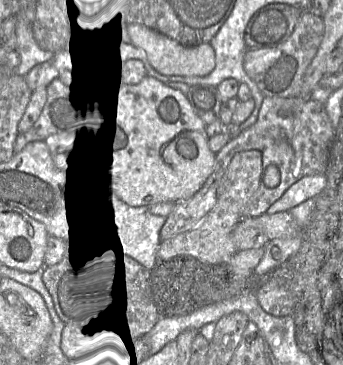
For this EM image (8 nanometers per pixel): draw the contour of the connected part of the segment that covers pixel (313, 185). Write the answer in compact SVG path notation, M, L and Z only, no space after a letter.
M309 175L300 178L291 185L285 193L267 210L273 215L282 211L289 211L308 199L315 199L326 186L326 175Z

